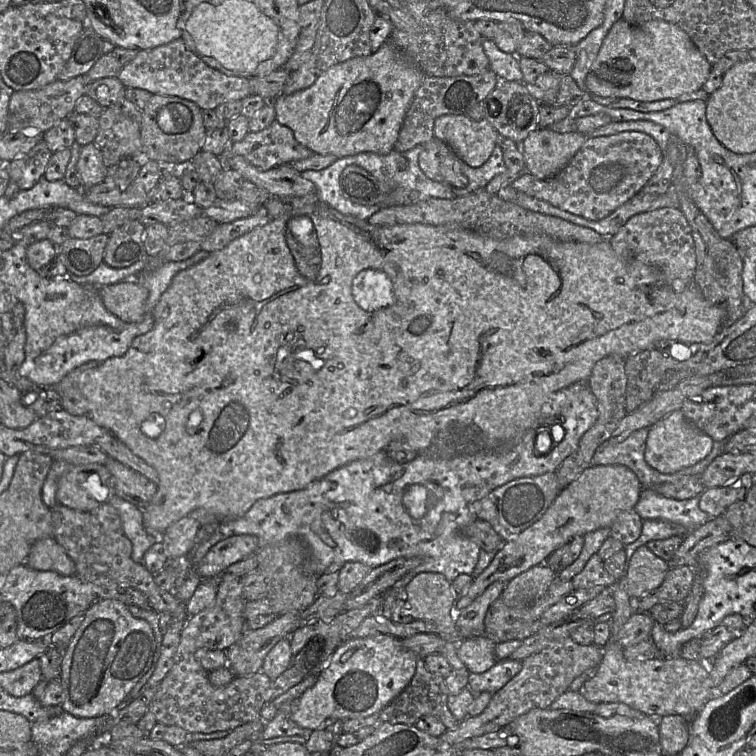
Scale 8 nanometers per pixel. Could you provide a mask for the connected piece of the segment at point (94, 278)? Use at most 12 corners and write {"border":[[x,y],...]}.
{"border":[[144,257],[129,267],[113,268],[103,261],[90,274],[65,277],[100,287],[134,278],[145,269]]}

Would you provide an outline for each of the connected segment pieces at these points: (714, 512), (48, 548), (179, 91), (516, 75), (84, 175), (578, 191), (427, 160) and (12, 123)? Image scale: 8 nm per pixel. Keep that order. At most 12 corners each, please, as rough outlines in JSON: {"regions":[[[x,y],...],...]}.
{"regions":[[[744,473],[730,483],[706,488],[699,507],[711,517],[723,515],[755,483]],[[54,537],[36,541],[24,562],[63,576],[76,566]],[[182,39],[139,50],[117,76],[126,88],[177,96],[202,111],[252,95]],[[493,39],[482,46],[500,81],[522,82],[519,56]],[[94,142],[81,146],[77,170],[85,189],[103,182],[107,168]],[[642,132],[587,137],[569,163],[511,187],[598,221],[660,166]],[[435,137],[422,144],[418,162],[433,181],[468,185],[462,160]],[[85,75],[14,91],[8,130],[49,130],[74,112]]]}

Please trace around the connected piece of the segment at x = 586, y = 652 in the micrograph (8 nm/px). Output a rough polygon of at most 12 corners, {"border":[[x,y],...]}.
{"border":[[571,638],[522,660],[477,716],[439,739],[455,745],[546,709],[597,668],[604,648]]}

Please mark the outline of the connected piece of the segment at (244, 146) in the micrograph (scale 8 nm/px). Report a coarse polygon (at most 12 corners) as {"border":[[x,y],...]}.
{"border":[[276,120],[230,143],[263,171],[313,155]]}

